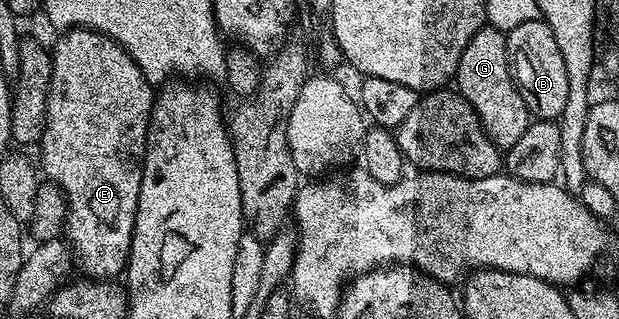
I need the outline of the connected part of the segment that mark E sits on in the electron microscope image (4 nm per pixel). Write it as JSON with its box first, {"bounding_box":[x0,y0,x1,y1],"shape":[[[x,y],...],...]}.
{"bounding_box":[40,29,156,279],"shape":[[[67,29],[61,34],[62,37],[55,45],[52,45],[52,56],[50,63],[52,65],[52,75],[50,76],[50,90],[48,91],[48,99],[46,100],[46,125],[42,129],[42,140],[40,142],[40,150],[42,149],[42,165],[40,164],[41,172],[44,174],[47,182],[59,185],[62,188],[62,192],[66,194],[66,223],[64,226],[64,237],[68,242],[71,250],[73,260],[83,269],[85,276],[90,279],[110,279],[115,275],[113,273],[121,274],[126,268],[126,262],[130,259],[130,240],[134,234],[134,220],[136,219],[136,211],[138,210],[138,196],[140,195],[140,179],[142,178],[142,158],[146,155],[146,129],[150,125],[150,108],[154,105],[154,99],[156,96],[155,90],[152,88],[149,81],[147,81],[144,74],[140,71],[140,67],[136,67],[136,63],[131,59],[129,55],[124,51],[124,47],[120,47],[116,44],[111,37],[106,37],[102,33],[97,33],[94,29]]]}

